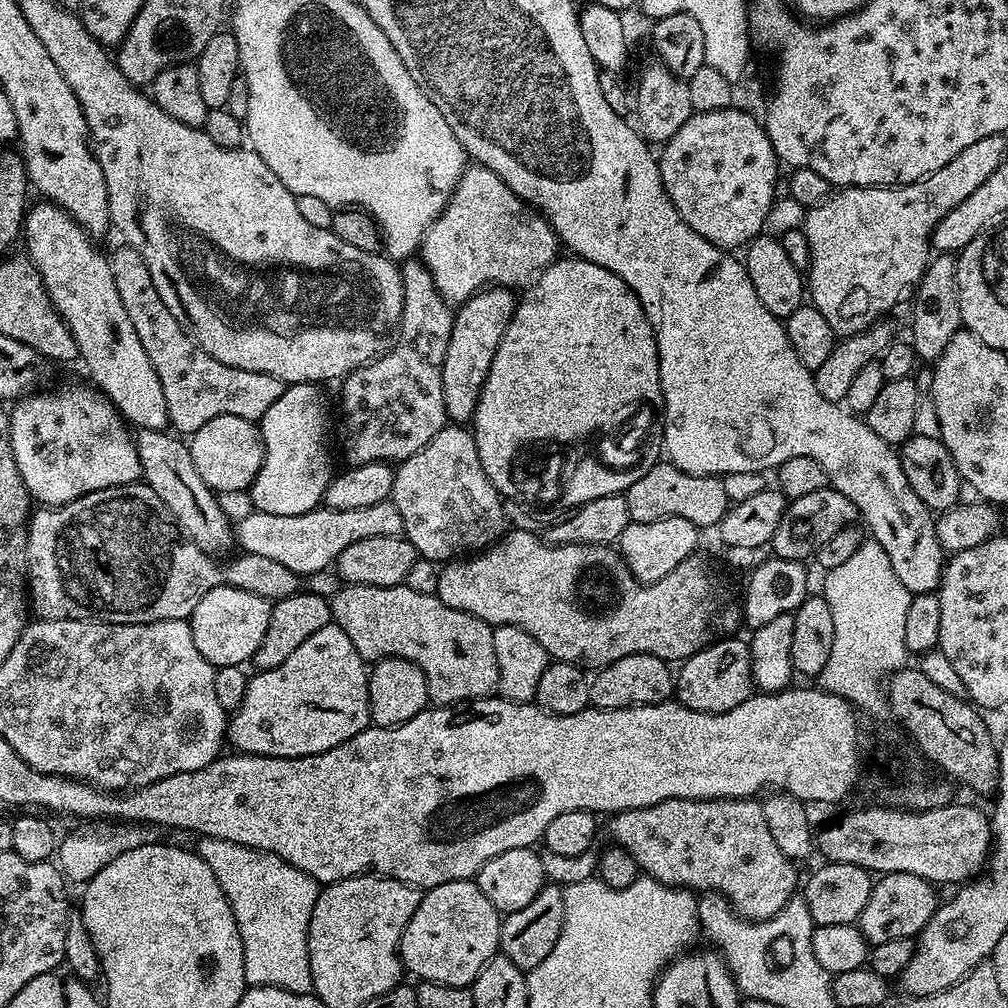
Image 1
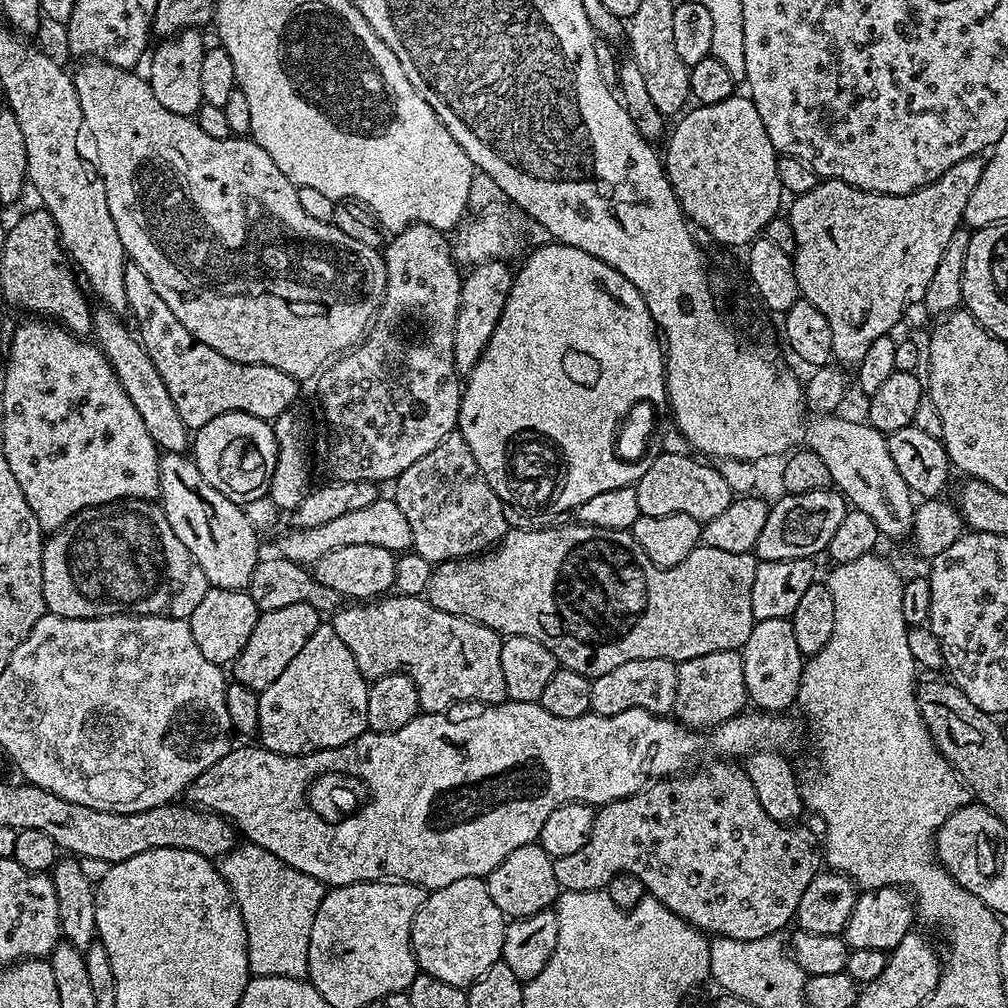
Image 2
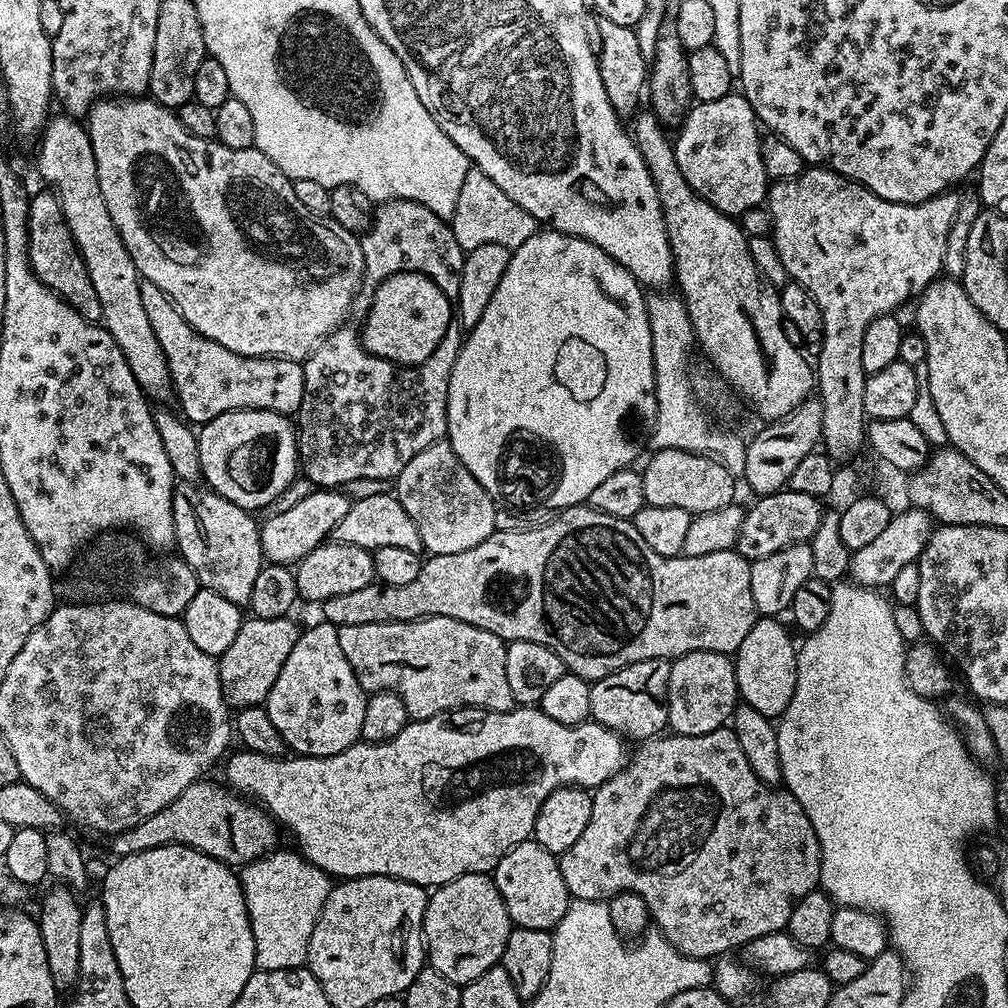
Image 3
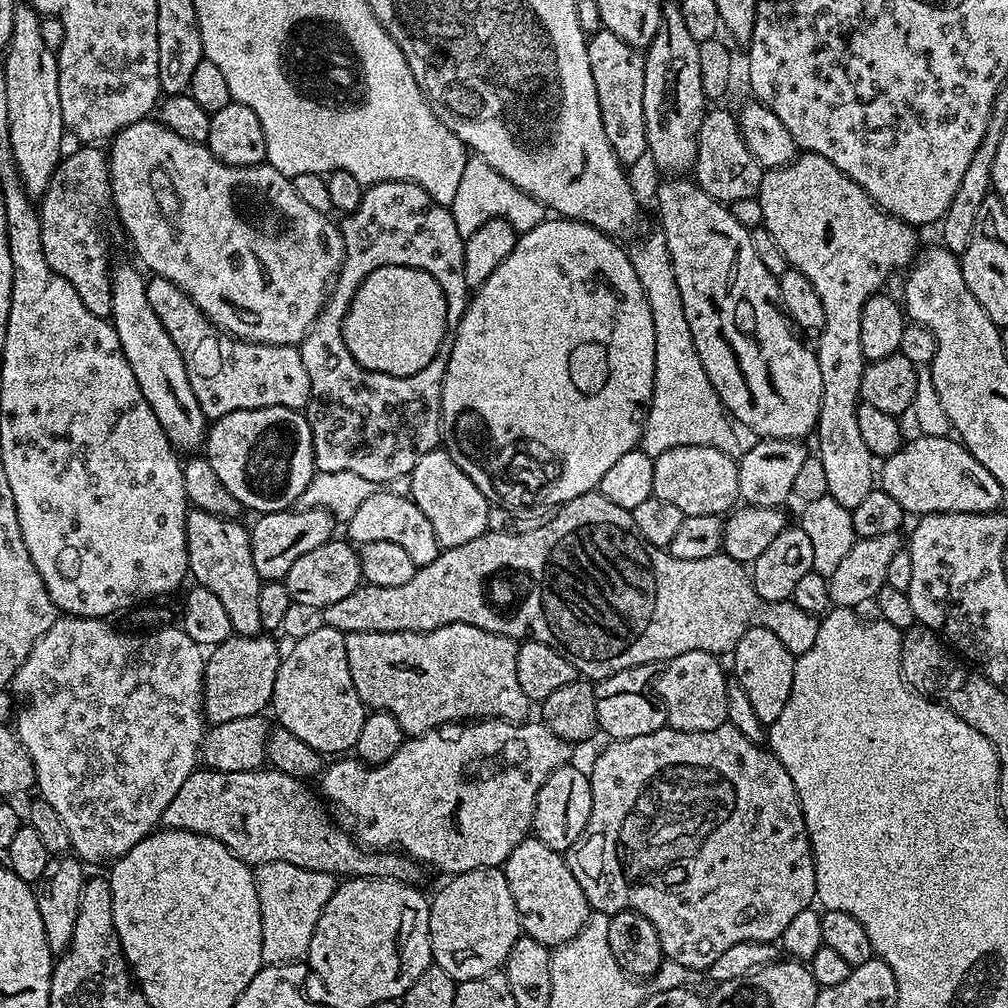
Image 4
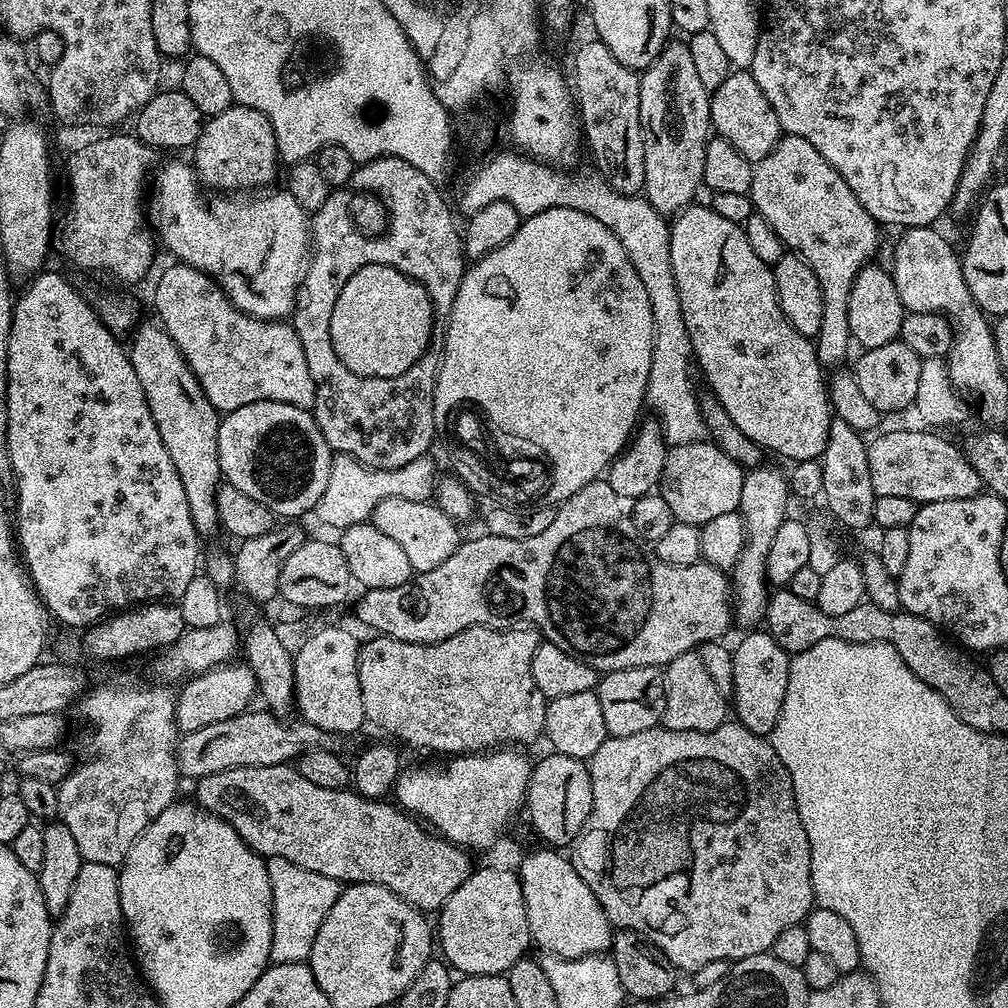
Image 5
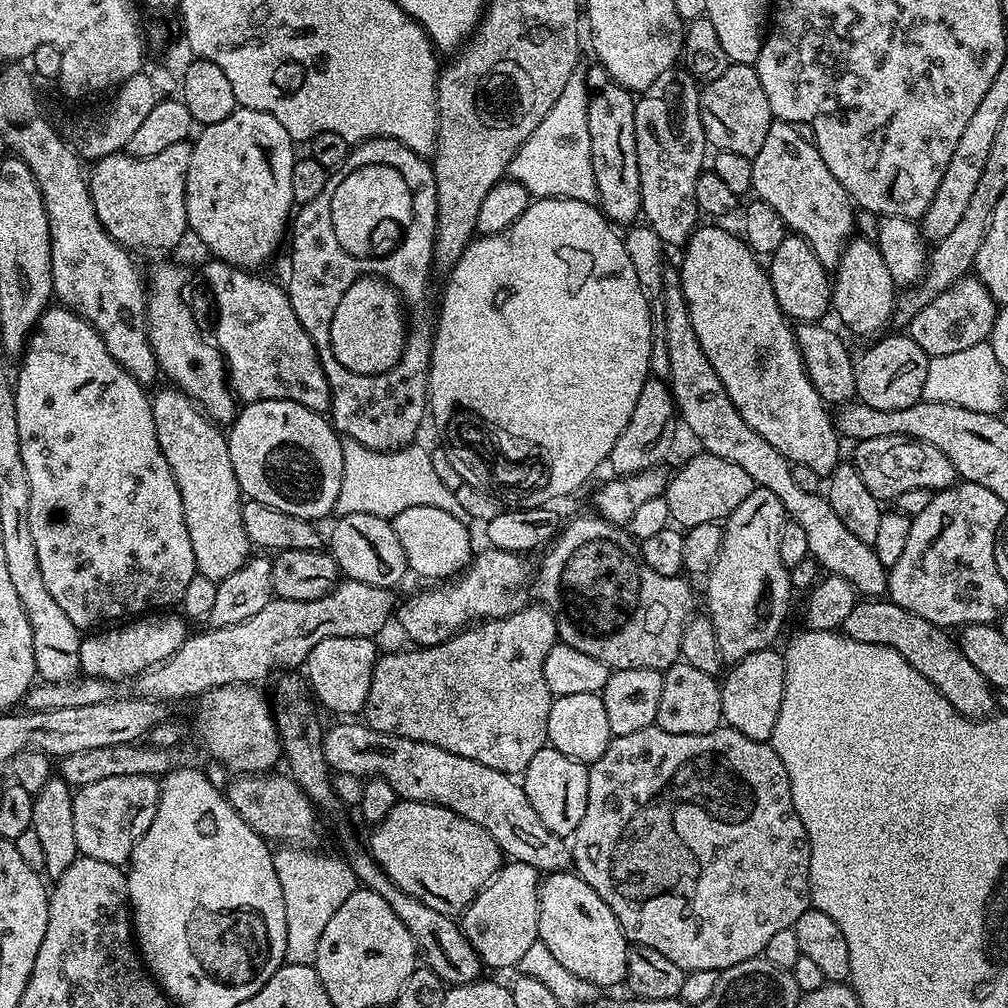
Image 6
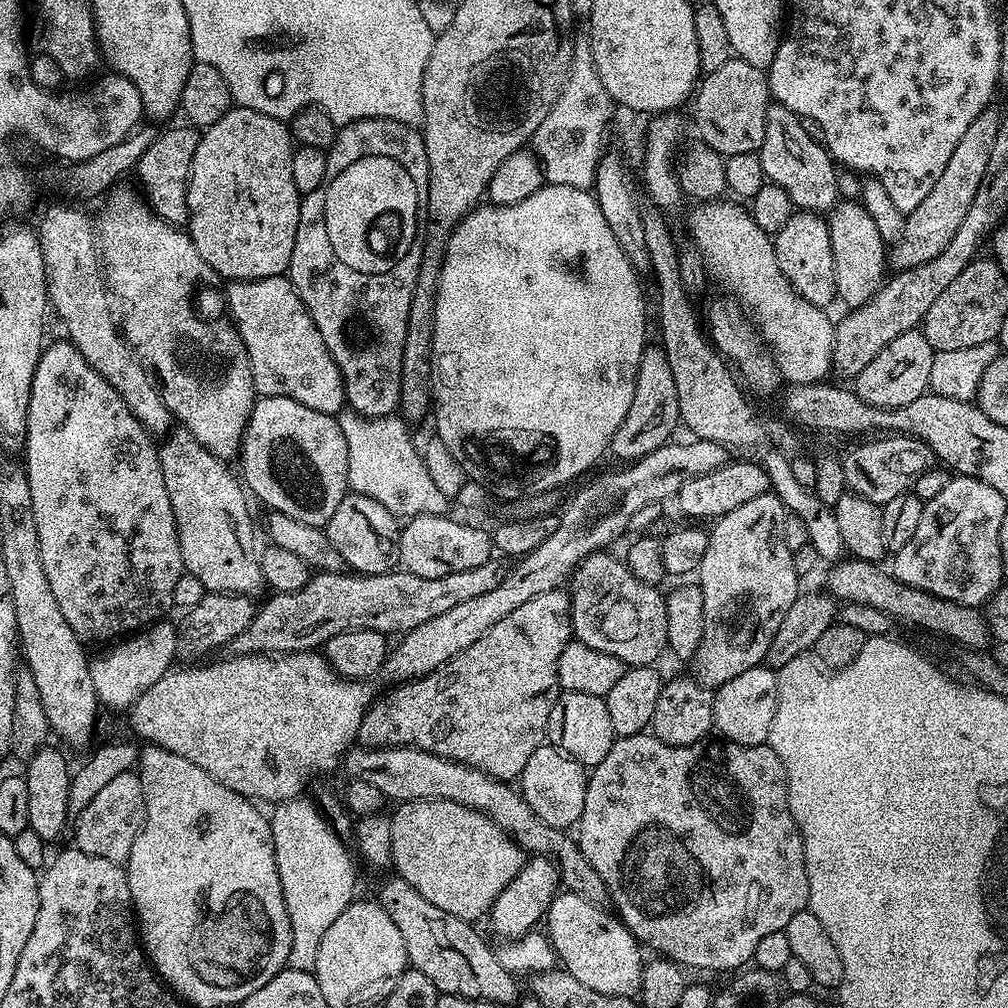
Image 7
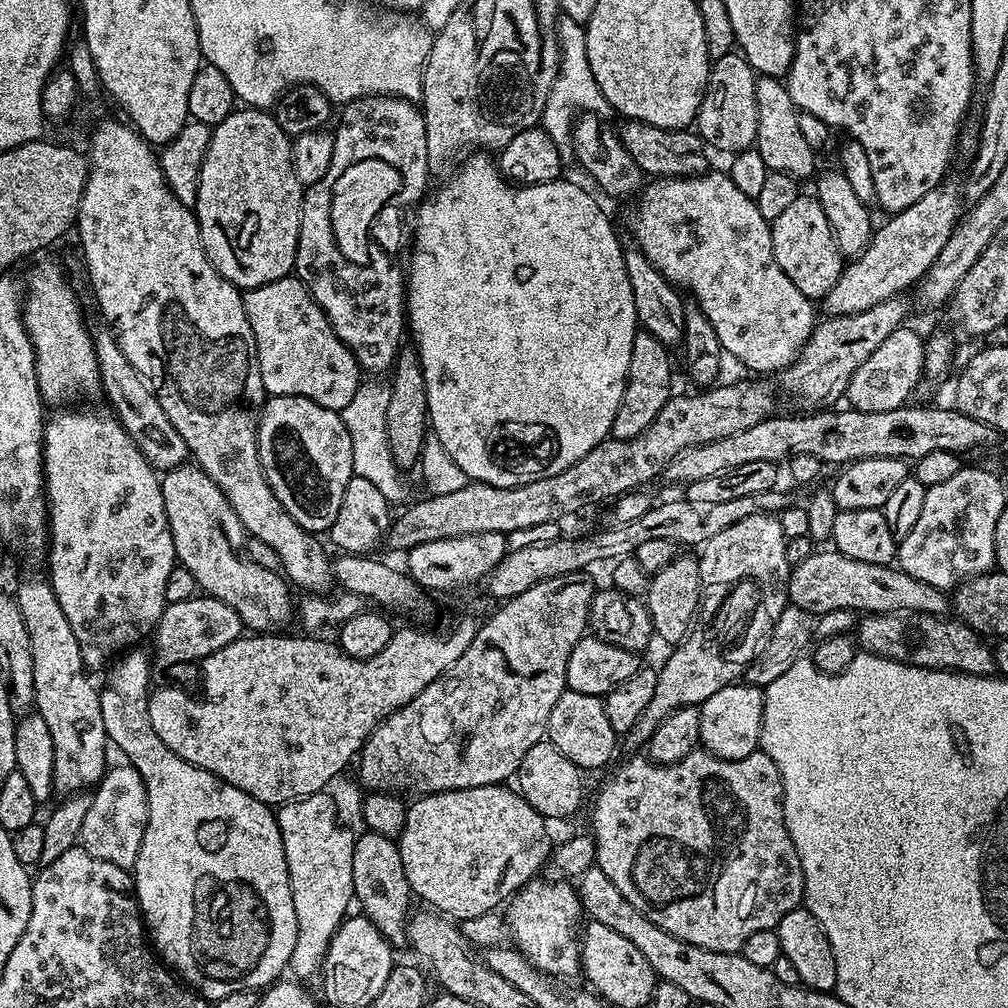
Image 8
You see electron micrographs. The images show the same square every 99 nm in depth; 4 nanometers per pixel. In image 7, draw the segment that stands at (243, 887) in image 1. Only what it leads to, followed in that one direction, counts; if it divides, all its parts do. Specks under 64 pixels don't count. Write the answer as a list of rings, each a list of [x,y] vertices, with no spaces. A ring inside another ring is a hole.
[[[305,798],[281,800],[270,812],[274,858],[278,878],[290,918],[290,954],[287,967],[312,972],[318,962],[318,946],[338,919],[338,914],[354,903],[356,864],[345,841],[332,829],[328,817]],[[353,895],[353,896],[352,896]]]

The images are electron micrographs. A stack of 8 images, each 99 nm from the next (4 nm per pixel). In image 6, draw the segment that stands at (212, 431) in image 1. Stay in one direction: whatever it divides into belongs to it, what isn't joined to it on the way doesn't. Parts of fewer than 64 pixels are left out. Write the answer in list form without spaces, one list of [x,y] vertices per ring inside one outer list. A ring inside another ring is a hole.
[[[259,400],[253,404],[244,404],[237,411],[236,419],[232,421],[226,435],[230,466],[234,466],[234,478],[238,478],[240,491],[247,499],[257,500],[274,510],[282,510],[286,514],[294,514],[298,518],[306,518],[313,522],[320,522],[328,511],[331,513],[335,509],[338,490],[342,490],[342,440],[336,429],[332,427],[327,415],[310,410],[306,406],[298,406],[298,402],[289,400]]]

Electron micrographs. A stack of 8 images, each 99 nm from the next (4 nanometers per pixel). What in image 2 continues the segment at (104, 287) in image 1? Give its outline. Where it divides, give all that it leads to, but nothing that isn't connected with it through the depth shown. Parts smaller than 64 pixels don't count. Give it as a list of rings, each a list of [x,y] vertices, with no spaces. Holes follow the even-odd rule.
[[[107,310],[93,311],[91,335],[95,343],[99,344],[106,354],[114,374],[118,374],[118,382],[122,382],[122,390],[126,390],[130,402],[134,402],[139,416],[142,417],[142,423],[146,425],[146,431],[150,434],[150,438],[154,438],[161,453],[187,453],[190,448],[190,430],[178,415],[178,409],[170,398],[170,390],[166,390],[166,382],[162,382],[158,370],[154,370],[154,362],[150,362],[135,331],[132,331],[129,325],[127,328],[120,320],[123,319],[117,313]]]

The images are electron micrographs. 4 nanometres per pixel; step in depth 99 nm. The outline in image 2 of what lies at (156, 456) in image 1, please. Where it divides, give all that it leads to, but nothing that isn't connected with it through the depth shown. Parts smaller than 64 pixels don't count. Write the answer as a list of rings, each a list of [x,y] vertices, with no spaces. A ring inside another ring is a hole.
[[[165,452],[160,457],[160,495],[158,503],[164,509],[166,522],[170,522],[170,530],[178,534],[182,546],[190,550],[192,561],[202,566],[205,581],[213,588],[222,590],[247,589],[250,578],[256,569],[257,560],[261,559],[262,552],[256,545],[258,529],[246,518],[243,507],[236,504],[226,494],[214,490],[206,478],[202,478],[202,470],[198,470],[195,459],[183,452]]]

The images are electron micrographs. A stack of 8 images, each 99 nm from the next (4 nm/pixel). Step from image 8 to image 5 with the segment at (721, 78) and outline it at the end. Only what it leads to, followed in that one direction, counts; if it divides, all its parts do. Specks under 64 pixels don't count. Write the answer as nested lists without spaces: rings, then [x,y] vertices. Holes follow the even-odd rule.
[[[729,71],[726,82],[722,82],[722,86],[718,86],[718,90],[714,90],[710,97],[711,131],[719,139],[730,142],[730,146],[734,146],[742,158],[753,162],[766,158],[766,154],[774,150],[782,135],[778,114],[774,114],[774,106],[766,102],[766,94],[762,94],[758,82],[754,82],[751,71]]]

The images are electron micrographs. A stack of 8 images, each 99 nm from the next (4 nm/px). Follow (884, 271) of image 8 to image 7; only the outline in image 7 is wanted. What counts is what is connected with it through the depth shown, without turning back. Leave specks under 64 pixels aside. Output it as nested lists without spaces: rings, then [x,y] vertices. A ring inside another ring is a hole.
[[[989,106],[970,122],[966,134],[962,134],[962,142],[954,146],[954,154],[950,154],[950,162],[946,162],[946,170],[942,170],[942,178],[934,182],[934,190],[922,198],[922,203],[907,213],[904,221],[904,233],[895,241],[890,252],[890,260],[897,264],[896,268],[905,270],[917,268],[920,264],[938,258],[950,246],[950,238],[958,234],[958,226],[966,219],[970,211],[970,202],[974,202],[974,194],[978,194],[978,186],[986,174],[986,162],[990,162],[990,153],[994,146],[994,138],[998,138],[1001,109]]]

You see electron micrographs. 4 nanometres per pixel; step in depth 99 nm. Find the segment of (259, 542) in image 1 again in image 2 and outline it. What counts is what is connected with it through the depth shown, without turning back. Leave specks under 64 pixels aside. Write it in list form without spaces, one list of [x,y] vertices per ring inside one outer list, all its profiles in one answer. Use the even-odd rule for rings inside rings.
[[[392,498],[375,500],[363,510],[350,510],[350,514],[342,514],[330,522],[322,522],[320,526],[293,527],[291,531],[281,538],[279,555],[305,566],[315,565],[316,560],[322,558],[322,554],[338,550],[338,546],[382,546],[397,554],[412,548],[410,522],[406,522],[406,514],[398,510],[395,499]]]

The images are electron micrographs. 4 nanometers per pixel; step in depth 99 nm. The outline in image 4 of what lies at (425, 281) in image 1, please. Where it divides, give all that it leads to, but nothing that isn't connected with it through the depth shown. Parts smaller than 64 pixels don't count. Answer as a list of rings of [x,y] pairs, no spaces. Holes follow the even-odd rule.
[[[391,180],[365,187],[362,202],[353,212],[347,213],[338,227],[344,239],[344,265],[336,273],[318,318],[308,327],[307,334],[300,339],[302,366],[310,374],[310,398],[306,415],[317,472],[349,472],[361,478],[370,478],[378,486],[388,486],[391,480],[408,478],[424,454],[434,451],[442,440],[442,382],[448,369],[448,353],[441,350],[428,366],[410,377],[371,372],[356,364],[343,340],[343,320],[351,300],[360,284],[371,271],[382,266],[406,266],[430,274],[445,292],[448,303],[448,323],[456,325],[468,309],[470,289],[466,282],[464,261],[465,237],[458,234],[451,211],[443,204],[436,204],[422,186],[405,180]]]

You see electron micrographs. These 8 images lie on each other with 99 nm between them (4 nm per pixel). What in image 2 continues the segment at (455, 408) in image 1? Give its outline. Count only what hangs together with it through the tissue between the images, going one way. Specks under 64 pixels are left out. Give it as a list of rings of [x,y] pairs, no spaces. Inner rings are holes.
[[[487,260],[469,267],[460,281],[460,301],[458,302],[458,318],[454,322],[454,362],[460,374],[471,372],[472,367],[482,356],[498,318],[502,316],[502,306],[510,294],[510,286],[514,275],[513,269],[502,260]]]

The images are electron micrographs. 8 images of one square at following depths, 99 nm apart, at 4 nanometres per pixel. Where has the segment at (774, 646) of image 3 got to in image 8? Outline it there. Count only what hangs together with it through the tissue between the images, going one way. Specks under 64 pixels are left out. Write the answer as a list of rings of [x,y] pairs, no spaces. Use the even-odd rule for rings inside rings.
[[[733,682],[722,686],[718,694],[710,694],[700,710],[700,744],[707,751],[727,760],[746,758],[760,748],[764,721],[764,689],[747,682]]]

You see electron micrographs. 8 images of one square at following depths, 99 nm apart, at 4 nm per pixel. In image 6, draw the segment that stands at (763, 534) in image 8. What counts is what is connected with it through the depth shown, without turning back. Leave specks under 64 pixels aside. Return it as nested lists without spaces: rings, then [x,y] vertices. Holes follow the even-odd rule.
[[[753,487],[746,502],[723,521],[720,553],[706,576],[706,612],[712,618],[725,661],[735,662],[763,648],[772,648],[788,616],[788,599],[794,595],[794,589],[788,577],[790,569],[782,562],[782,554],[778,554],[785,519],[780,499],[770,494],[770,490]]]

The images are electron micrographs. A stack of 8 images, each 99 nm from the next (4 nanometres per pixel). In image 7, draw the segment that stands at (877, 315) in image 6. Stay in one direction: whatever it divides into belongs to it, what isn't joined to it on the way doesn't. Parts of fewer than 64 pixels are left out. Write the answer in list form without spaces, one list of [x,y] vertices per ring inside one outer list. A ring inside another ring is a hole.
[[[837,203],[826,220],[830,234],[830,250],[834,254],[836,300],[848,304],[849,309],[858,308],[866,303],[886,279],[886,241],[882,234],[878,234],[878,226],[874,226],[874,218],[870,218],[863,203],[855,203]]]

